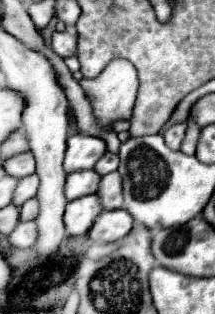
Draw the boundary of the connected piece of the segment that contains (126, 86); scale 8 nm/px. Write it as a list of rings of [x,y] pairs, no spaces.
[[[121,58],[111,60],[97,78],[91,78],[91,80],[83,78],[81,88],[85,90],[85,96],[91,102],[93,116],[101,130],[109,132],[113,122],[131,118],[131,108],[135,104],[135,92],[137,92],[137,74],[135,74],[135,66],[131,66],[131,62],[121,60]]]

